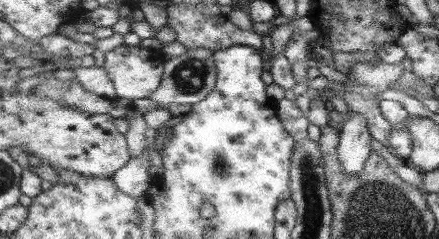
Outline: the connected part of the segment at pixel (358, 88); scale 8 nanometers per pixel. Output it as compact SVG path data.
M357 63L353 67L351 73L346 73L347 77L354 80L346 85L348 89L342 97L348 103L348 109L352 112L362 114L370 124L370 131L373 133L373 138L390 150L390 138L393 132L393 125L386 119L380 106L380 100L376 100L376 93L386 91L390 87L390 83L398 82L404 75L405 67L402 64L382 64L376 63Z

